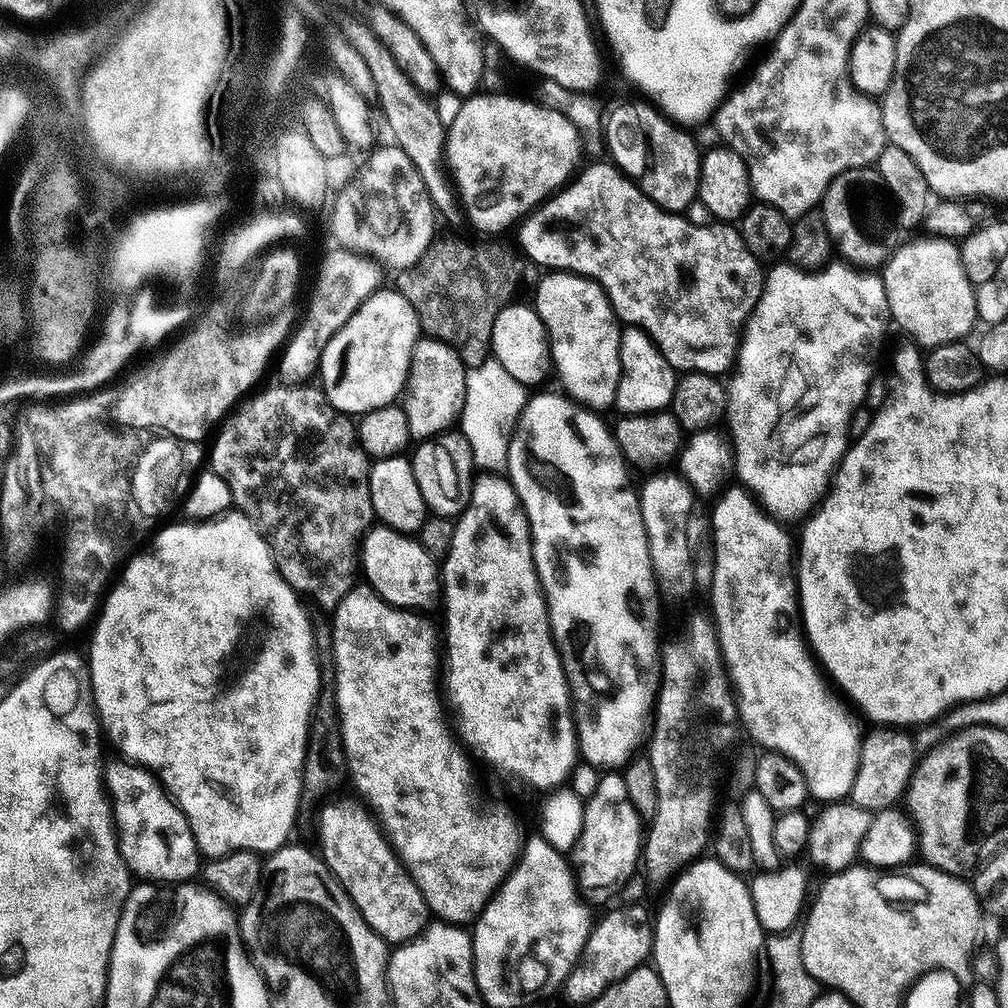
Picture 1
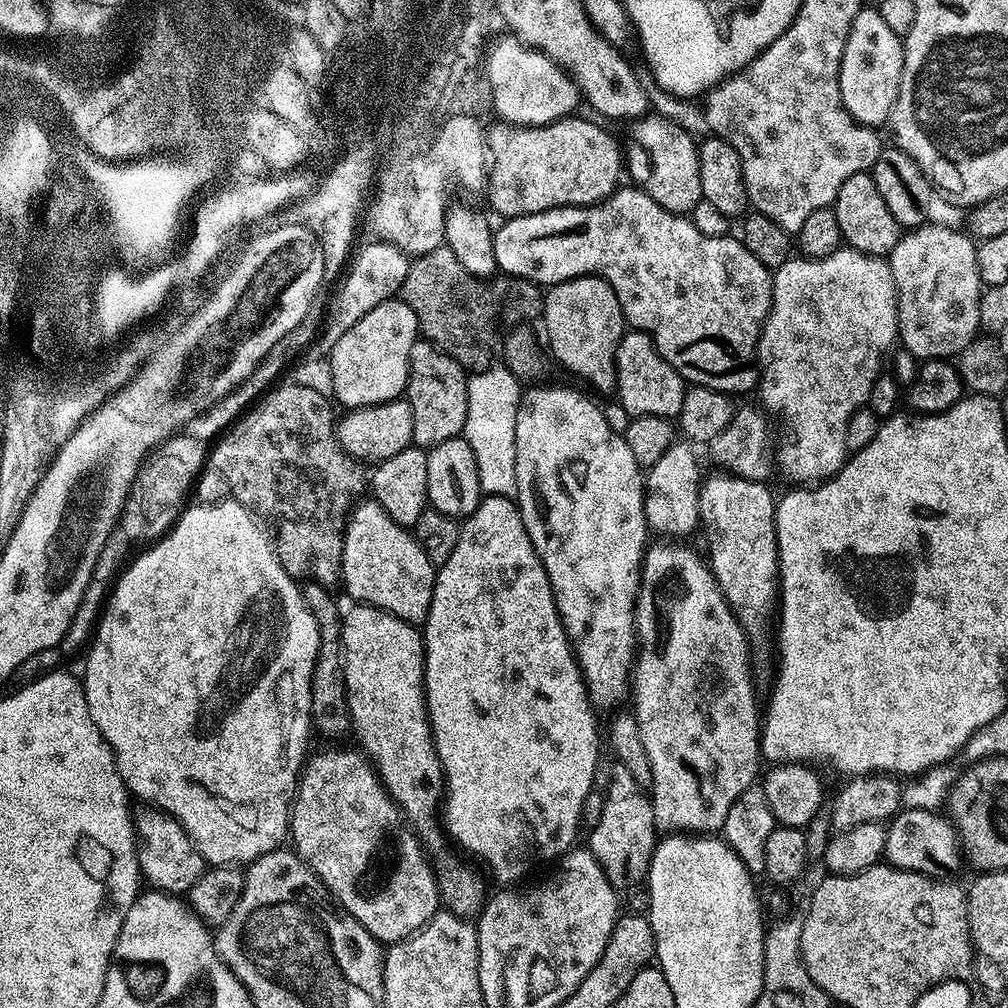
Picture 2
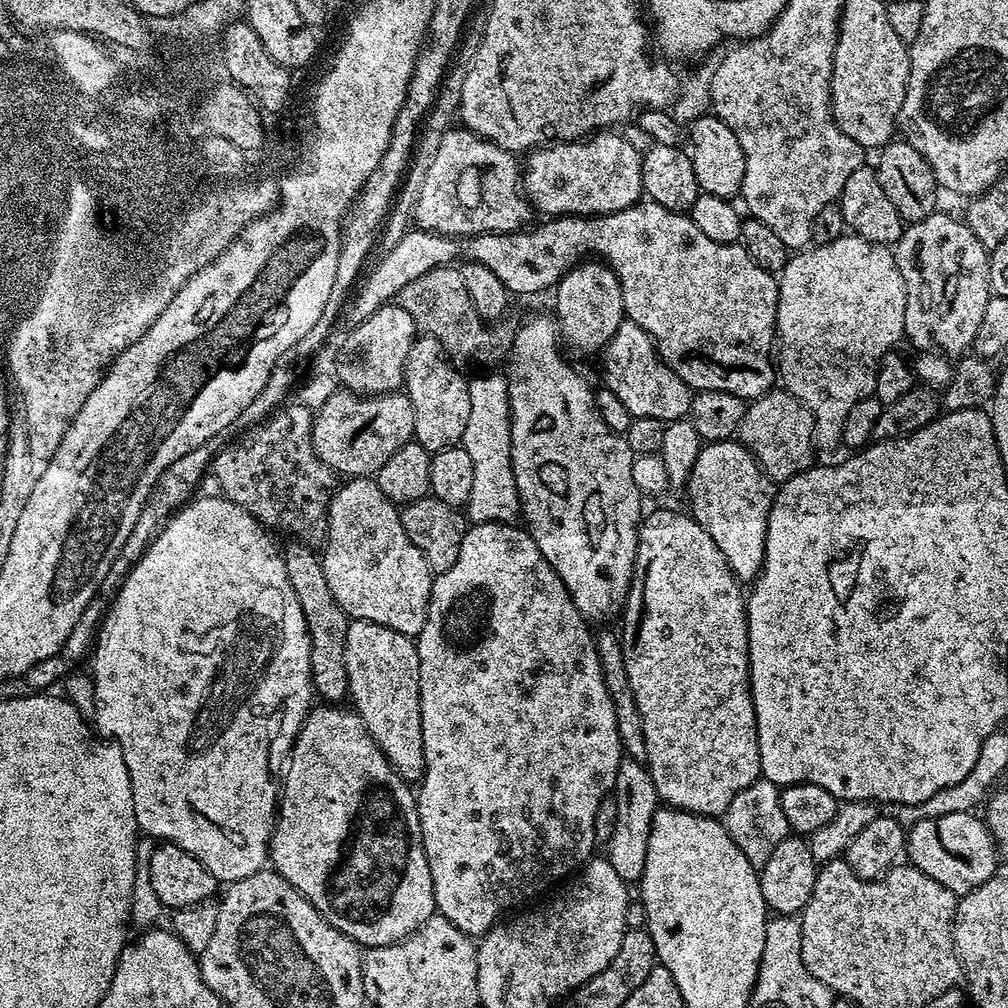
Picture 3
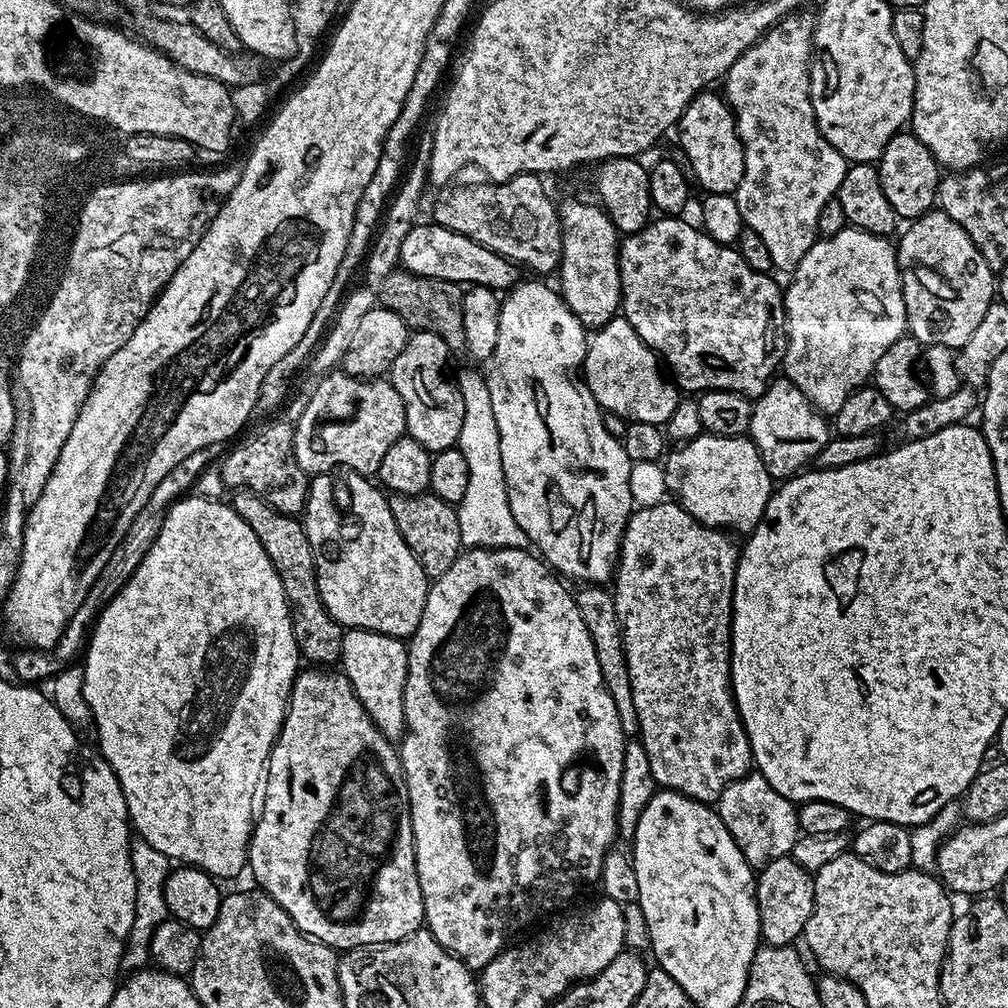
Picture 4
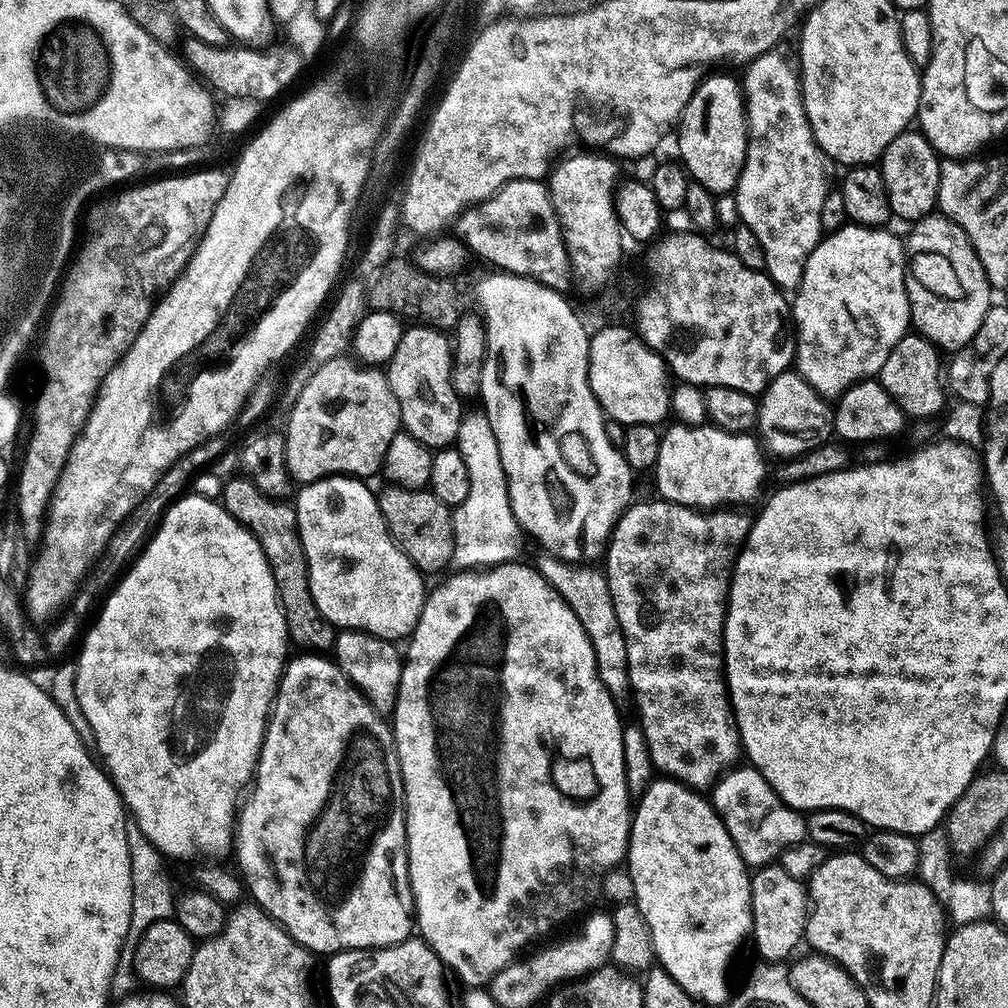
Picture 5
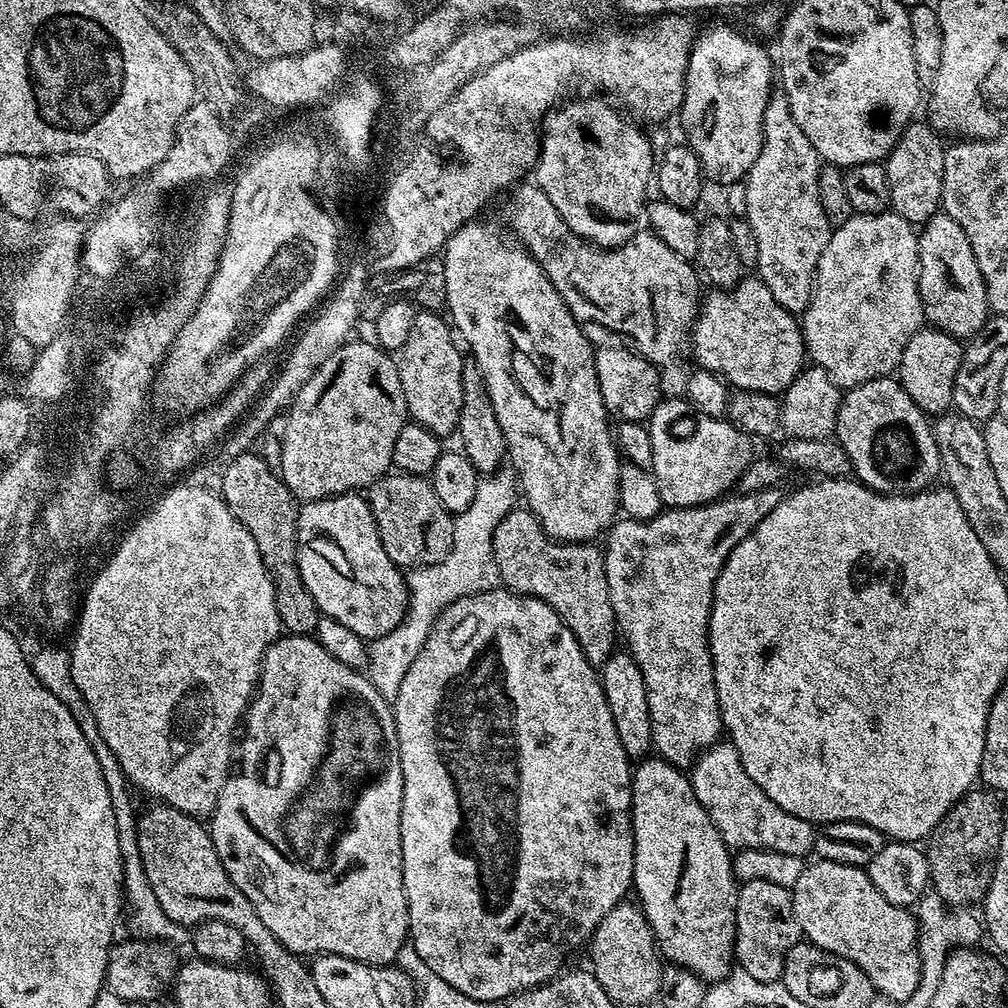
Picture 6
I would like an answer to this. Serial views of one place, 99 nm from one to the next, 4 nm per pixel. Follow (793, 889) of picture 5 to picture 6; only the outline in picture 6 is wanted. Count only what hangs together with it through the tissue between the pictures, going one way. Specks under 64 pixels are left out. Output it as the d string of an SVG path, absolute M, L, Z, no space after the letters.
M745 880L739 885L734 960L746 974L750 974L750 978L763 984L779 981L784 974L786 954L801 940L800 924L796 921L789 889L765 880Z

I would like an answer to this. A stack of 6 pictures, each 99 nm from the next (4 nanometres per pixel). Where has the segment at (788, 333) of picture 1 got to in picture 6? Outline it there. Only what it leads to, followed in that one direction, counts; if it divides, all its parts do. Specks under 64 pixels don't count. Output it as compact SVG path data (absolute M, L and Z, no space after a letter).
M879 212L873 216L853 214L844 224L839 225L829 235L826 246L822 250L822 258L818 258L816 267L816 279L812 289L812 299L808 302L808 308L802 313L802 327L804 330L804 347L811 363L815 367L826 370L826 374L836 383L837 388L847 390L858 386L862 382L870 382L874 378L893 375L900 367L902 350L906 350L906 342L925 323L924 307L920 301L920 242L918 232L913 225L906 222L897 212Z

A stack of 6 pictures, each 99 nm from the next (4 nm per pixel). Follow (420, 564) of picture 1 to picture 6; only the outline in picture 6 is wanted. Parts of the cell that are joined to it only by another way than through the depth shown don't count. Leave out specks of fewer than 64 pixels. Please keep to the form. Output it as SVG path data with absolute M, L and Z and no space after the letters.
M345 494L343 496L331 496L325 500L309 500L301 503L299 509L296 561L298 562L298 570L302 574L302 582L306 586L308 593L314 598L314 602L320 607L321 613L334 618L342 626L346 626L346 630L354 630L354 634L361 636L365 642L377 640L393 632L408 612L408 585L405 573L397 568L394 562L390 562L390 554L386 554L386 550L382 550L382 538L378 538L378 526L374 522L371 504L368 503L363 495Z

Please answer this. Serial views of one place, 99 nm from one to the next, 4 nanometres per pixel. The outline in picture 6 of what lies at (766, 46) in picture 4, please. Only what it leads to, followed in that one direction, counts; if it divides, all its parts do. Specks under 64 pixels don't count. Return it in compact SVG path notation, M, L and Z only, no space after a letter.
M776 90L766 106L764 137L758 162L743 181L746 190L744 216L758 238L758 278L774 294L778 306L793 314L802 314L812 299L818 258L830 235L822 202L818 202L820 156L810 146L810 138L802 134L802 126L790 114L790 102L783 91Z

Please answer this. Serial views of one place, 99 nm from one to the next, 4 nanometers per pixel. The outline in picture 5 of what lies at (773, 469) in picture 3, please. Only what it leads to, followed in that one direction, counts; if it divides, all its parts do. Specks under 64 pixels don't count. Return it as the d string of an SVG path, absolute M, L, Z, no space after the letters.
M789 370L778 374L758 396L758 436L763 447L776 458L800 456L829 443L834 436L834 412L806 378Z

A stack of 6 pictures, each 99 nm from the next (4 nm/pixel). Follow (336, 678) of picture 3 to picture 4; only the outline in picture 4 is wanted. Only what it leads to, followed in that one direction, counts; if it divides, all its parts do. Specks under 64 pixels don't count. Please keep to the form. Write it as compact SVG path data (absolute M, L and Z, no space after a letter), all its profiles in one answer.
M236 490L231 493L230 503L233 510L258 534L258 542L262 542L262 550L270 558L274 570L278 574L278 582L282 582L282 590L286 594L288 612L292 616L292 629L296 645L301 657L312 666L336 666L341 663L342 638L346 631L339 624L322 602L322 594L318 594L318 578L314 566L314 554L310 546L310 538L306 538L303 523L296 516L287 516L270 506L261 496L247 490Z

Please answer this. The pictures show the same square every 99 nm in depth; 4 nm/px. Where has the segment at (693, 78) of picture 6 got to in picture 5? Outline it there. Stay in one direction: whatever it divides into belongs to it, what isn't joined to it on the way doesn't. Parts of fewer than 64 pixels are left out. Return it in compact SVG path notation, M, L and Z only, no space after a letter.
M705 75L680 116L679 132L678 160L689 177L713 194L731 193L748 157L748 118L741 81L732 76Z

